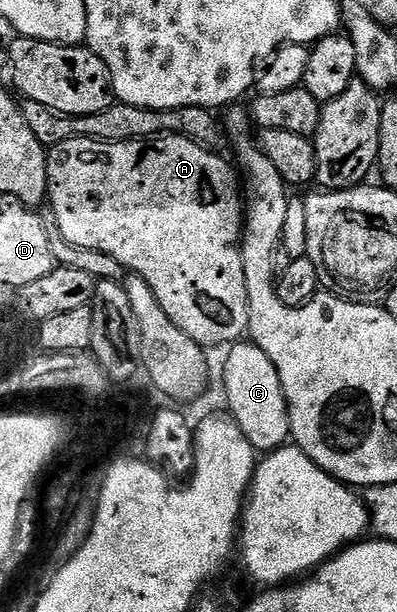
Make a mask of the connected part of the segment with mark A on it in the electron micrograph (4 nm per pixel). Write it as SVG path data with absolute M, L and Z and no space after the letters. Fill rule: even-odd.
M165 135L154 139L144 139L134 143L102 143L100 139L70 139L69 141L61 141L61 145L50 148L47 152L47 197L46 202L51 203L51 211L53 221L59 226L61 237L69 245L77 245L81 249L93 249L105 253L109 257L115 258L118 263L123 266L124 272L141 277L145 281L145 285L149 285L149 289L153 289L153 293L157 296L157 301L161 301L161 309L165 313L169 313L169 321L173 321L173 325L177 325L177 329L181 329L189 337L193 337L193 341L197 341L199 346L204 349L212 349L211 347L219 347L222 343L226 345L234 344L236 341L242 340L248 334L247 322L249 321L249 301L245 293L245 269L241 265L241 253L239 252L239 240L243 230L243 208L245 206L241 198L241 183L237 178L237 171L234 166L231 167L223 160L222 154L209 151L199 143L194 143L192 139L186 139L184 135Z

